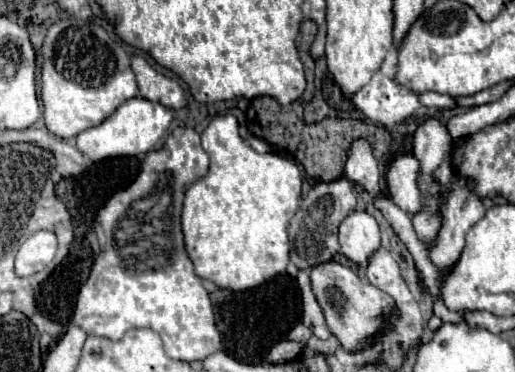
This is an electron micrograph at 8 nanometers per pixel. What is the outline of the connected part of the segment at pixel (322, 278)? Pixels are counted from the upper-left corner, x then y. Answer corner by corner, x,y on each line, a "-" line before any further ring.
334,261
324,263
310,271
310,279
312,279
312,291
324,311
326,325
346,351
356,353
366,347
372,347
376,337
392,329
388,317
398,313
394,299
390,299
390,295
382,295
378,287
356,277
356,273
350,267
344,267

